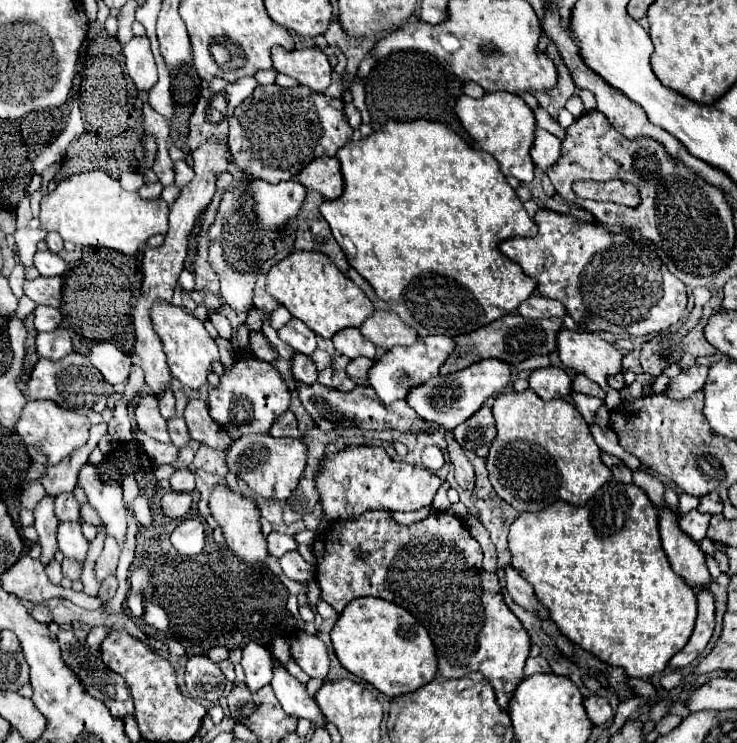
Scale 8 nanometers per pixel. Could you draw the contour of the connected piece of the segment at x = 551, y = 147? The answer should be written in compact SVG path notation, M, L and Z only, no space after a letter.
M536 129L536 139L532 143L532 149L530 149L530 157L534 161L536 167L540 167L544 173L556 165L558 157L560 157L560 139L554 137L552 133L548 131L542 131L542 129Z

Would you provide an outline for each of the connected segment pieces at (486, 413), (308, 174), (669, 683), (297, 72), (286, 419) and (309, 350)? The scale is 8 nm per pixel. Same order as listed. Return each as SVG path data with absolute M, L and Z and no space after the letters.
M482 405L470 419L466 419L466 423L454 429L454 435L464 449L474 451L478 457L488 457L488 449L496 437L496 427L490 407Z
M336 157L314 159L300 171L298 181L306 187L306 191L318 191L324 199L336 199L344 189L340 163Z
M670 672L661 679L661 688L668 691L677 687L682 682L682 674L680 672Z
M276 45L272 49L272 63L278 73L296 79L300 85L306 85L312 91L324 93L326 87L330 85L332 65L324 51L316 47L286 51Z
M284 413L280 419L277 419L272 425L272 429L270 429L270 435L274 437L274 439L278 439L278 437L292 437L292 439L300 439L302 437L302 433L298 431L298 425L296 417L293 413Z
M290 319L282 329L278 329L278 336L294 350L305 355L311 355L316 349L316 335L298 319Z

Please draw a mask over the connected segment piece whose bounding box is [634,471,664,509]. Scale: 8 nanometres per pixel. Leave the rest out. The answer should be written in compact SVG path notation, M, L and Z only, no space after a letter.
M642 471L634 473L634 485L642 487L646 491L646 495L650 497L650 501L658 507L664 509L664 483L652 475L646 475Z

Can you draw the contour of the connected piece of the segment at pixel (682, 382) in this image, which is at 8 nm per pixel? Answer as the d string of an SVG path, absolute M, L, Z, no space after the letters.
M694 365L694 367L690 367L690 369L686 369L686 371L682 371L676 379L672 379L670 381L670 385L668 385L668 395L672 395L672 397L690 397L692 393L696 393L696 391L700 391L702 387L704 387L704 383L706 383L706 379L708 379L708 367L706 365Z

